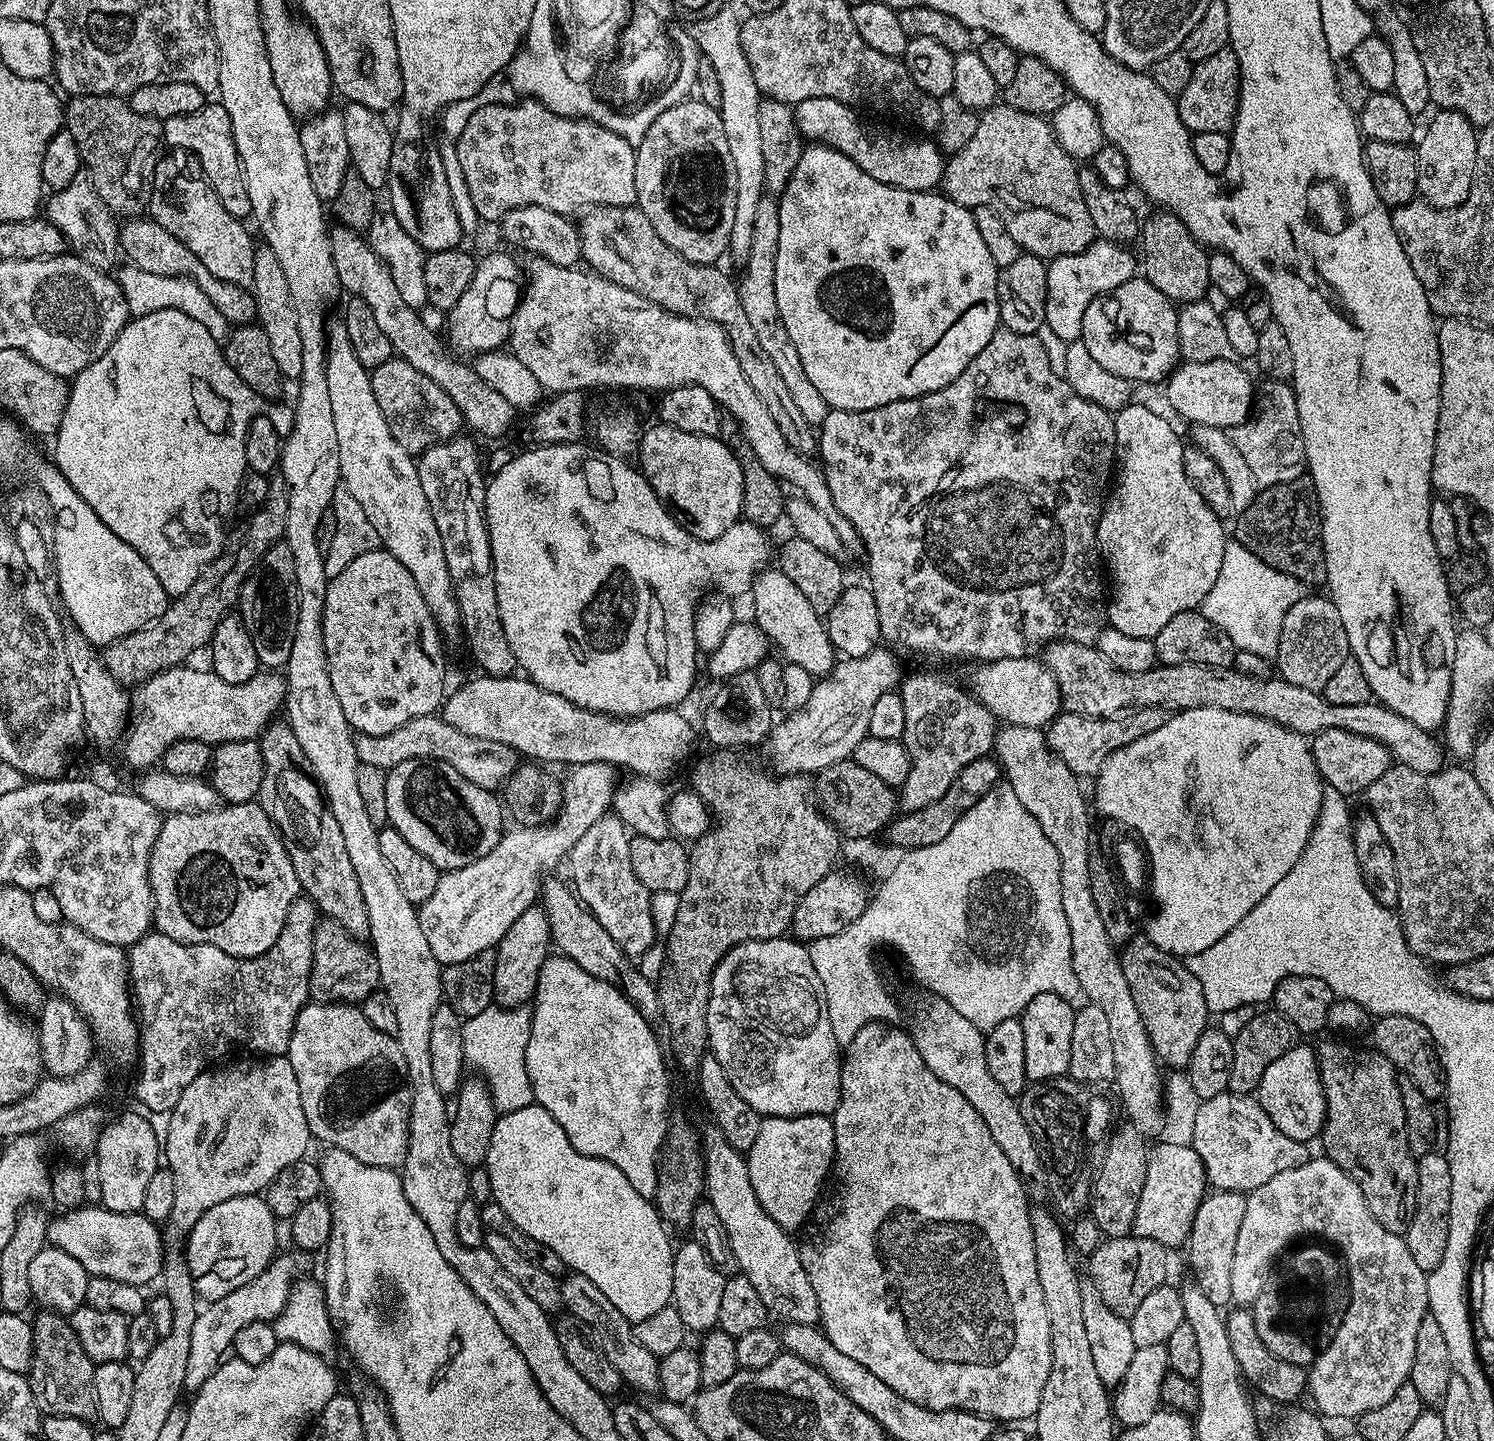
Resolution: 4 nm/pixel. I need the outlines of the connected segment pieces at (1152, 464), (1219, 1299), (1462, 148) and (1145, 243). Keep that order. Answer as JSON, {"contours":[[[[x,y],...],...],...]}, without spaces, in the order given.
{"contours":[[[[1133,402],[1127,404],[1121,412],[1115,413],[1116,421],[1116,459],[1114,461],[1114,483],[1107,493],[1104,506],[1100,510],[1100,521],[1096,527],[1096,546],[1099,559],[1106,569],[1106,576],[1112,579],[1112,588],[1110,584],[1110,599],[1106,604],[1106,620],[1114,630],[1122,630],[1122,634],[1130,634],[1130,638],[1153,639],[1174,618],[1174,614],[1182,614],[1199,609],[1204,603],[1206,594],[1210,592],[1210,586],[1218,580],[1218,570],[1222,566],[1222,554],[1226,543],[1224,528],[1220,525],[1221,517],[1213,511],[1212,507],[1206,503],[1195,483],[1186,478],[1184,469],[1184,449],[1185,441],[1180,441],[1178,433],[1172,429],[1172,424],[1164,416],[1159,416],[1152,408],[1147,408],[1144,404]]],[[[1219,1190],[1209,1193],[1200,1204],[1186,1241],[1188,1260],[1194,1283],[1216,1307],[1224,1308],[1233,1301],[1231,1293],[1231,1263],[1238,1242],[1239,1227],[1246,1212],[1247,1197],[1241,1192]]],[[[1443,110],[1428,124],[1428,129],[1419,137],[1420,144],[1415,145],[1418,162],[1418,182],[1416,190],[1419,199],[1435,208],[1456,208],[1470,194],[1470,186],[1476,177],[1476,137],[1477,125],[1469,122],[1457,112]]],[[[1156,210],[1149,220],[1145,219],[1138,237],[1139,244],[1143,279],[1149,280],[1154,287],[1162,290],[1166,298],[1183,306],[1207,297],[1210,287],[1208,283],[1210,278],[1209,253],[1204,245],[1199,244],[1192,237],[1188,227],[1173,212]]]]}

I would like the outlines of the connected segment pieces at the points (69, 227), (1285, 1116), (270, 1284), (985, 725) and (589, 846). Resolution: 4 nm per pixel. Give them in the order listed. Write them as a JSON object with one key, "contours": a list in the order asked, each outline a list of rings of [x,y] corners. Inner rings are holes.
{"contours":[[[[87,170],[74,174],[70,186],[52,192],[49,197],[46,200],[46,219],[64,235],[71,251],[99,272],[111,273],[117,267],[116,256],[118,260],[118,220],[106,202],[98,198],[98,190],[94,190],[94,182]]],[[[1300,1042],[1286,1054],[1274,1058],[1274,1062],[1266,1066],[1266,1074],[1262,1074],[1262,1082],[1254,1096],[1260,1101],[1262,1110],[1266,1110],[1270,1122],[1274,1122],[1274,1126],[1278,1126],[1286,1138],[1312,1142],[1315,1136],[1317,1139],[1323,1133],[1328,1103],[1324,1097],[1315,1047],[1307,1048]]],[[[280,1254],[271,1264],[265,1266],[262,1274],[238,1286],[238,1290],[230,1290],[230,1294],[205,1303],[196,1313],[194,1330],[190,1330],[190,1358],[186,1366],[184,1388],[188,1390],[200,1388],[216,1373],[216,1369],[229,1355],[234,1338],[238,1330],[242,1330],[242,1326],[250,1326],[250,1322],[255,1320],[269,1322],[275,1320],[286,1306],[288,1295],[292,1292],[297,1276],[295,1258]]],[[[936,672],[905,675],[898,691],[906,706],[903,742],[912,759],[910,774],[906,774],[906,782],[898,789],[898,808],[901,813],[917,812],[922,806],[930,806],[930,802],[938,802],[950,790],[950,782],[970,762],[993,751],[998,721],[967,687],[959,688]]],[[[609,814],[594,822],[570,850],[571,860],[571,883],[579,900],[629,957],[642,955],[658,935],[658,929],[652,916],[652,893],[638,882],[634,866],[630,866],[630,832],[620,817]]]]}

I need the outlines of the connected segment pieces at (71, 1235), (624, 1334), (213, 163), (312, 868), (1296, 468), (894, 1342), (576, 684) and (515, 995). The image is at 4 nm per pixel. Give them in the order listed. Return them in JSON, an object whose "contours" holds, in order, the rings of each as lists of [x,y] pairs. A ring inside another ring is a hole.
{"contours":[[[[103,1206],[73,1208],[53,1215],[48,1222],[47,1243],[58,1250],[71,1252],[166,1252],[157,1221],[148,1220],[144,1213],[112,1212]]],[[[568,1274],[560,1280],[560,1293],[564,1299],[564,1308],[577,1320],[581,1320],[585,1329],[596,1331],[595,1339],[601,1352],[610,1358],[614,1370],[618,1370],[621,1381],[625,1385],[630,1384],[640,1392],[660,1392],[660,1361],[661,1357],[650,1354],[642,1342],[638,1342],[633,1321],[625,1318],[622,1310],[590,1282],[590,1278]]],[[[208,102],[194,114],[163,121],[162,140],[165,145],[173,144],[176,148],[185,148],[186,151],[196,155],[196,160],[204,171],[203,179],[218,198],[218,202],[226,206],[226,214],[230,214],[238,221],[243,221],[244,216],[246,218],[252,216],[250,194],[246,190],[244,171],[240,169],[238,150],[234,146],[230,114],[226,114],[223,104]]],[[[322,806],[322,814],[330,814],[326,816],[328,828],[322,828],[322,840],[318,840],[314,848],[300,852],[294,848],[298,844],[284,844],[290,854],[294,874],[298,878],[303,895],[311,900],[327,919],[335,920],[354,937],[367,937],[370,914],[366,914],[366,898],[362,898],[362,886],[358,886],[358,874],[354,874],[350,853],[346,851],[346,842],[342,838],[342,829],[328,806]]],[[[1268,380],[1265,385],[1265,388],[1261,392],[1259,389],[1258,392],[1258,404],[1259,407],[1260,404],[1264,407],[1264,412],[1257,411],[1244,423],[1230,430],[1234,446],[1238,446],[1242,458],[1246,458],[1250,474],[1254,474],[1260,488],[1297,480],[1306,472],[1296,391],[1292,389],[1291,383],[1283,380]]],[[[884,1022],[862,1026],[862,1030],[858,1030],[858,1034],[854,1034],[854,1038],[846,1045],[846,1051],[842,1056],[840,1101],[830,1117],[834,1126],[834,1142],[836,1143],[836,1155],[834,1157],[834,1180],[836,1176],[836,1185],[833,1186],[832,1193],[829,1196],[827,1193],[817,1203],[810,1217],[810,1223],[807,1225],[807,1228],[809,1227],[808,1233],[805,1234],[804,1241],[801,1239],[798,1244],[802,1266],[810,1278],[810,1286],[814,1286],[814,1294],[818,1298],[818,1306],[820,1307],[819,1323],[830,1338],[830,1342],[834,1342],[834,1346],[838,1346],[838,1350],[842,1350],[842,1354],[847,1354],[850,1358],[862,1362],[862,1366],[866,1366],[866,1370],[878,1374],[878,1378],[882,1378],[882,1382],[886,1382],[886,1386],[890,1386],[890,1390],[898,1390],[898,1394],[910,1398],[910,1402],[918,1402],[923,1408],[933,1408],[935,1412],[961,1408],[967,1412],[984,1416],[993,1422],[999,1422],[999,1420],[1012,1420],[1008,1422],[1031,1421],[1042,1402],[1042,1390],[1046,1386],[1046,1378],[1050,1374],[1052,1343],[1050,1342],[1050,1318],[1046,1314],[1046,1298],[1042,1298],[1042,1282],[1038,1282],[1038,1262],[1034,1254],[1032,1213],[1030,1203],[1028,1204],[1028,1196],[1024,1193],[1025,1181],[1010,1162],[1010,1158],[1006,1158],[1006,1154],[1002,1154],[1002,1146],[998,1146],[998,1142],[994,1142],[994,1138],[990,1134],[986,1122],[980,1117],[978,1110],[954,1086],[944,1082],[942,1078],[938,1078],[938,1074],[934,1074],[934,1070],[930,1070],[930,1066],[926,1066],[926,1062],[922,1062],[922,1054],[918,1054],[918,1046],[905,1029],[903,1032],[900,1028],[892,1027],[896,1026],[889,1026]]],[[[561,442],[533,447],[533,452],[524,452],[504,464],[496,477],[487,481],[484,490],[484,520],[488,523],[488,541],[492,551],[492,582],[496,586],[498,614],[502,618],[502,630],[506,630],[506,642],[514,650],[517,665],[524,668],[523,675],[538,686],[558,694],[570,702],[608,716],[627,718],[641,716],[643,712],[656,712],[660,708],[675,709],[688,696],[696,680],[696,643],[694,642],[694,618],[698,605],[705,599],[704,592],[718,590],[730,600],[751,591],[759,570],[768,556],[767,536],[756,525],[739,520],[716,540],[699,540],[676,521],[676,517],[664,507],[654,494],[644,473],[623,464],[616,454],[591,452],[577,442]],[[720,552],[720,569],[712,559]]],[[[533,906],[518,914],[514,926],[506,930],[494,949],[494,1000],[497,1005],[524,1006],[535,997],[540,971],[548,960],[552,947],[552,930],[543,907]]]]}

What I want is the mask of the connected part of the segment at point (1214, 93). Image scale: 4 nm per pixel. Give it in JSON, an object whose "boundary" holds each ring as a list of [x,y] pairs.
{"boundary":[[[1226,47],[1193,67],[1186,90],[1182,90],[1176,100],[1178,114],[1189,132],[1228,132],[1231,129],[1240,104],[1240,63],[1241,57],[1231,47]]]}

